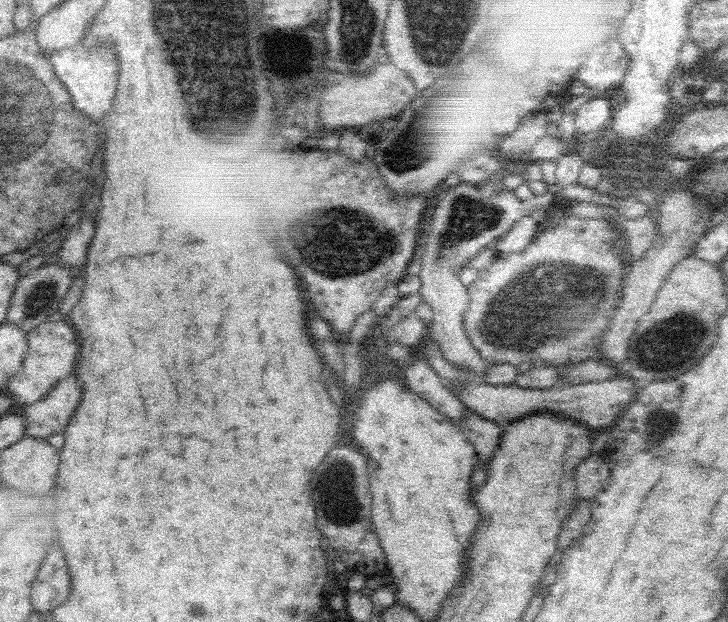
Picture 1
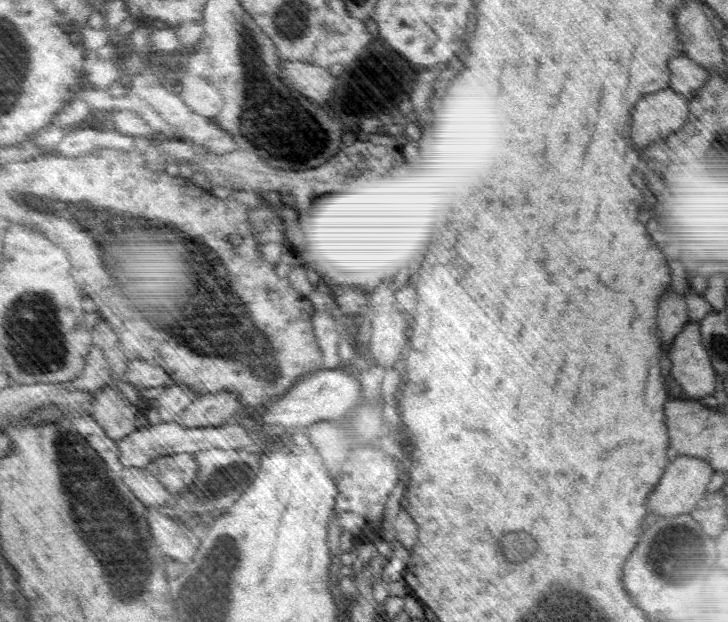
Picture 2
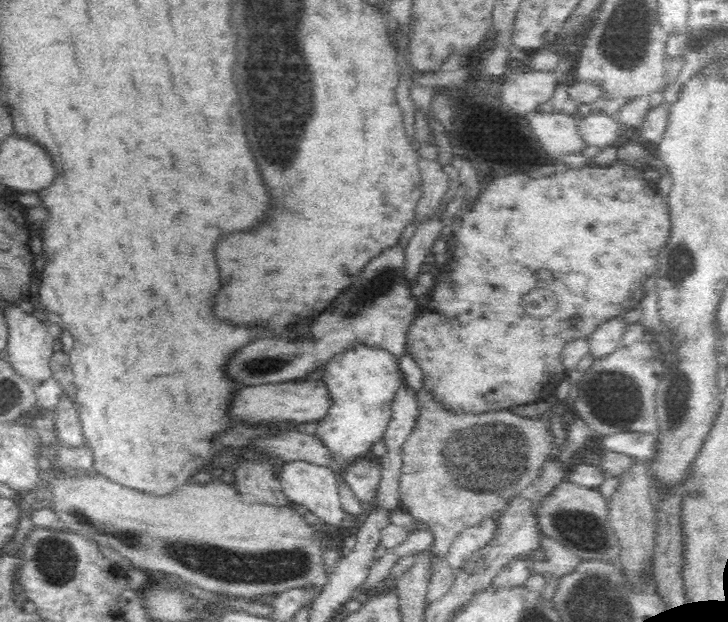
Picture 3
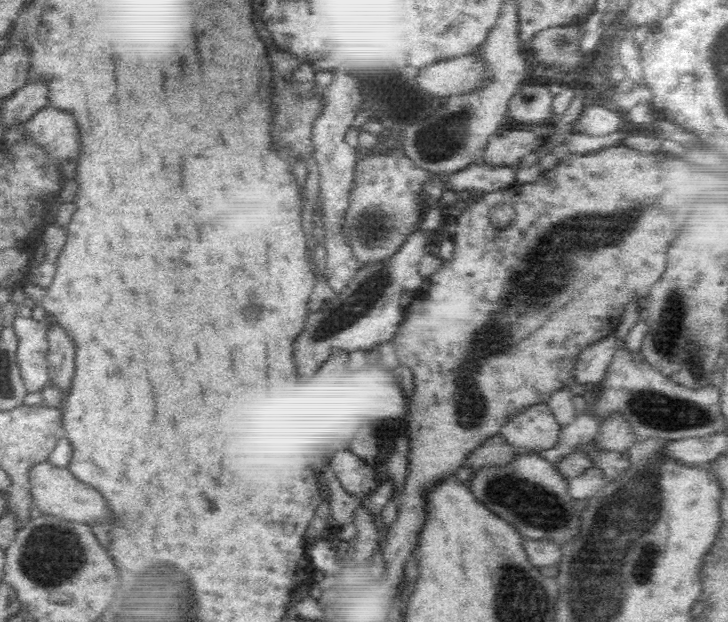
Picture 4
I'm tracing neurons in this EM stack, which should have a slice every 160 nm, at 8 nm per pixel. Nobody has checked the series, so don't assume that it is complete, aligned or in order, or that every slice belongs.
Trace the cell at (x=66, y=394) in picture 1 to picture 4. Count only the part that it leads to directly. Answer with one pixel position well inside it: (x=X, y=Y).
(x=15, y=440)

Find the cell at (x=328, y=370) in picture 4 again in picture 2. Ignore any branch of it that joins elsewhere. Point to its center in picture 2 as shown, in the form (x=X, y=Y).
(x=390, y=334)

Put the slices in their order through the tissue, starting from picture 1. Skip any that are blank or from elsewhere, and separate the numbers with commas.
1, 2, 4, 3

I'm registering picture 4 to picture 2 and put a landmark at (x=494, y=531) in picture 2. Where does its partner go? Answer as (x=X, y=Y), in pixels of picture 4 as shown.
(x=233, y=531)

